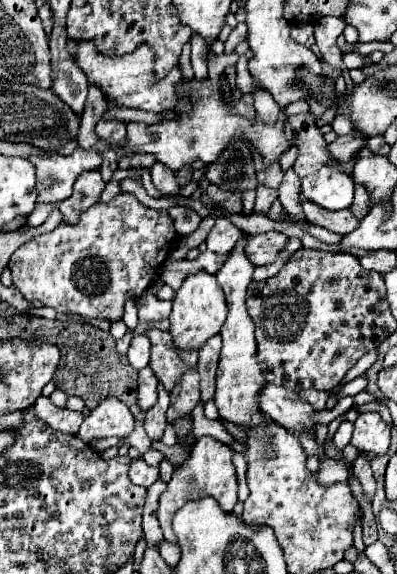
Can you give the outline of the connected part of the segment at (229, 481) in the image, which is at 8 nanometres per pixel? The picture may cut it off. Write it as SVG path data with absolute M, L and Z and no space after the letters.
M200 437L192 445L190 455L186 457L186 461L180 467L174 469L172 479L168 481L168 489L160 495L160 501L158 501L158 513L156 515L158 515L158 521L160 521L160 527L162 527L166 541L176 543L176 537L172 531L172 515L190 499L212 495L224 511L232 511L232 507L238 501L238 497L236 497L238 481L236 481L236 469L234 469L232 457L234 457L232 447L228 447L226 443L222 443L214 437Z

